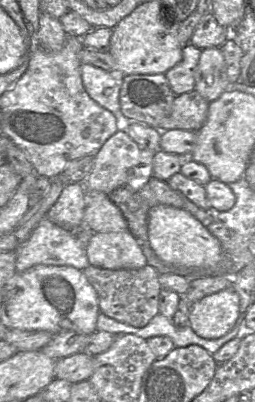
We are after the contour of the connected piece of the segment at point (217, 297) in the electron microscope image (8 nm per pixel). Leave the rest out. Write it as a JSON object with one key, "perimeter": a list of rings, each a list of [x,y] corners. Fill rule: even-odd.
{"perimeter":[[[227,288],[191,305],[190,326],[201,338],[218,339],[233,329],[239,315],[239,296]]]}

